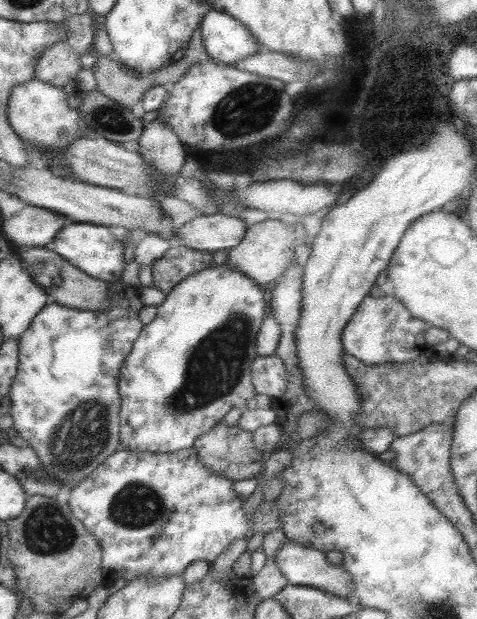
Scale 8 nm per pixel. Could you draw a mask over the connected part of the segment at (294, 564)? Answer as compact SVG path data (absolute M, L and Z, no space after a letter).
M285 541L279 550L275 552L275 567L285 578L287 585L303 586L323 590L327 594L333 594L337 598L349 599L351 597L351 577L349 573L339 566L331 566L327 563L325 554L318 549L309 549L306 546Z

